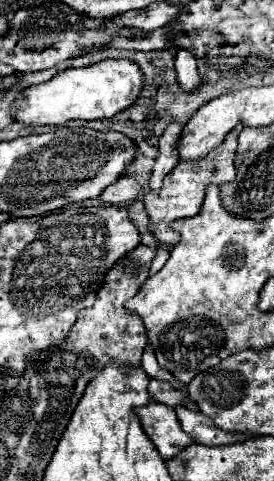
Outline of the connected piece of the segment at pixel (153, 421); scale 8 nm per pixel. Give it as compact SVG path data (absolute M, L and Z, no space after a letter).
M151 402L147 406L135 408L135 414L139 416L145 434L155 444L163 460L173 458L179 450L191 444L191 436L181 430L173 408L163 406L159 402Z

